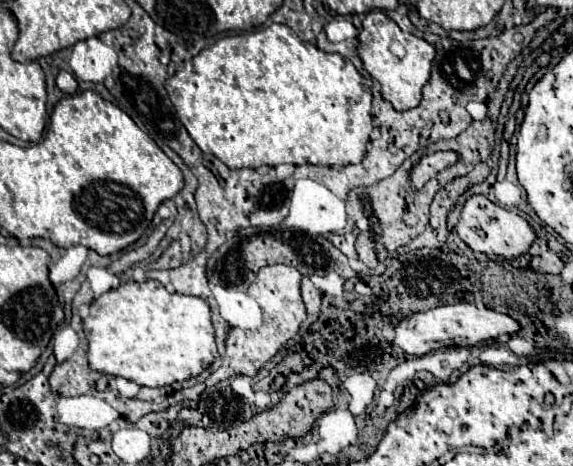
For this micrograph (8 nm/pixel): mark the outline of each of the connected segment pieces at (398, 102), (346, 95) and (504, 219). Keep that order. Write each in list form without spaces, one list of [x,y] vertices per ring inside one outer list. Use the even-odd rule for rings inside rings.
[[[373,10],[365,16],[363,28],[359,32],[359,58],[363,68],[381,84],[381,96],[399,112],[415,108],[421,102],[421,88],[429,82],[431,62],[435,58],[435,48],[409,32],[403,32],[389,16]]]
[[[271,24],[255,32],[227,34],[211,48],[187,60],[167,80],[165,90],[177,110],[177,118],[187,128],[203,152],[211,152],[229,168],[259,168],[277,164],[359,164],[365,156],[371,124],[371,78],[359,74],[355,66],[339,54],[327,54],[303,42],[289,26]]]
[[[471,196],[465,202],[455,228],[457,228],[457,234],[461,236],[461,240],[475,252],[495,254],[495,256],[503,256],[503,258],[517,258],[521,254],[525,254],[535,240],[533,228],[529,226],[529,222],[525,218],[493,204],[485,196]]]

